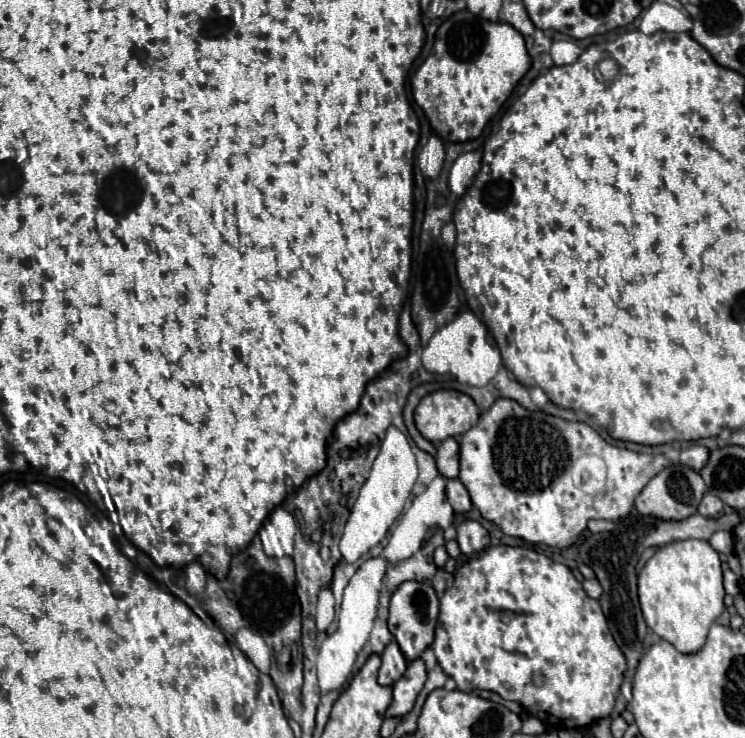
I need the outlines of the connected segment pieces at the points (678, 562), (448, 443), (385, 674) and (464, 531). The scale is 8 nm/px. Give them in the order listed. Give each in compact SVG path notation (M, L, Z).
M684 539L656 549L638 575L638 599L646 625L680 653L696 653L714 619L724 611L720 557L708 541Z
M448 437L438 443L436 463L438 463L440 475L444 475L448 479L458 477L458 443L454 437Z
M392 641L384 651L382 651L382 667L378 675L380 685L394 685L406 671L406 659L398 647L396 641Z
M464 519L458 525L458 539L456 541L458 541L462 553L472 555L472 553L478 553L490 545L490 535L478 521Z

